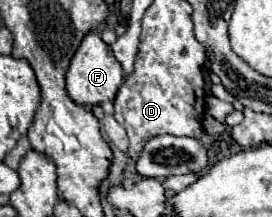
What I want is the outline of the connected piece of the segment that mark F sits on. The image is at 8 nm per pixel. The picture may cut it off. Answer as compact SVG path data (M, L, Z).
M89 32L79 50L75 52L71 66L67 70L67 94L75 104L93 108L103 102L111 102L123 82L123 70L121 64L115 60L111 46L107 46L97 32Z

